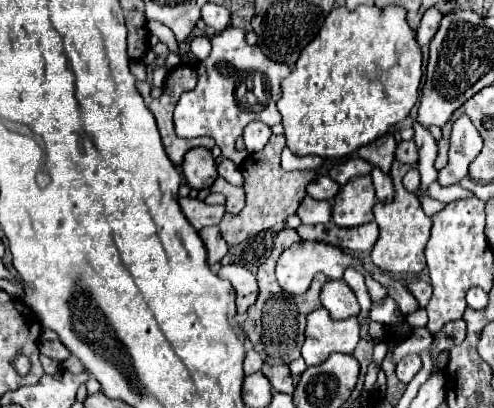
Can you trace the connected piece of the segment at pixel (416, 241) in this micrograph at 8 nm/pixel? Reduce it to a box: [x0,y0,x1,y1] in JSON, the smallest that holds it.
[371,160,431,273]

